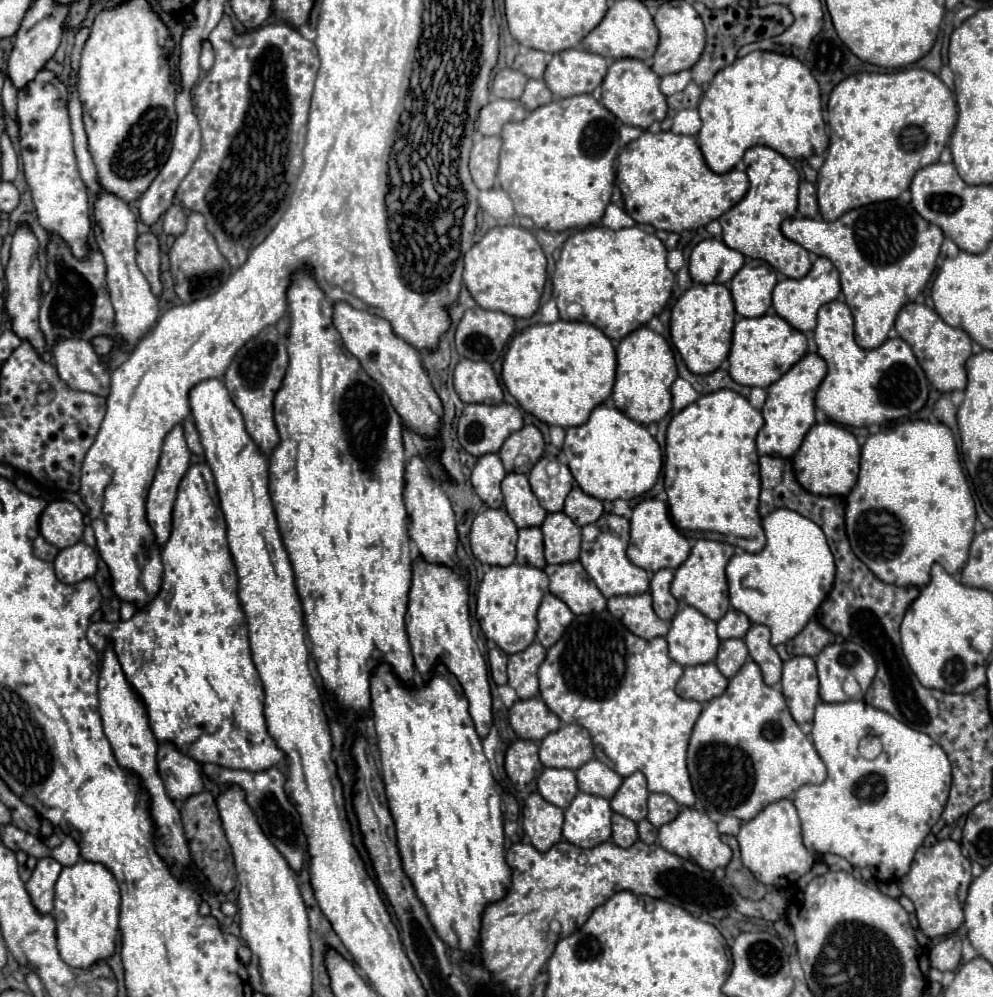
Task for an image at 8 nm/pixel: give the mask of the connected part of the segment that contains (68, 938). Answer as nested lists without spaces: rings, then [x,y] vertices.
[[[86,860],[66,866],[56,882],[56,898],[52,918],[56,920],[56,938],[60,958],[68,966],[88,970],[90,966],[108,960],[116,950],[118,936],[120,890],[114,876],[102,866]]]

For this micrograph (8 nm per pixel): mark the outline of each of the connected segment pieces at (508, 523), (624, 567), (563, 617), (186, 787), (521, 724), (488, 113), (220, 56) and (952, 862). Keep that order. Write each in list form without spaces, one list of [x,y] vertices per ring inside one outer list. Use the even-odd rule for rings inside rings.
[[[486,508],[472,522],[472,554],[482,564],[504,566],[516,558],[518,528],[504,508]]]
[[[610,512],[602,514],[600,520],[596,520],[596,524],[588,524],[588,526],[582,528],[580,562],[584,564],[586,572],[596,582],[596,586],[600,588],[604,598],[634,596],[634,594],[648,590],[648,582],[650,582],[648,572],[634,566],[626,556],[626,548],[628,548],[628,542],[630,542],[628,530],[630,530],[630,522],[626,518],[610,514]]]
[[[550,592],[544,594],[542,604],[538,608],[538,642],[544,644],[544,648],[556,644],[556,640],[564,634],[572,618],[572,610],[560,598]]]
[[[162,742],[158,748],[158,772],[168,796],[176,802],[202,792],[204,788],[198,762],[182,754],[172,742]]]
[[[526,698],[516,700],[514,706],[508,710],[510,726],[514,732],[532,742],[540,742],[546,734],[560,728],[560,718],[548,710],[544,700],[540,698]]]
[[[494,98],[480,112],[478,132],[484,136],[498,136],[506,122],[518,122],[518,120],[524,120],[524,116],[526,116],[526,110],[518,100]]]
[[[224,16],[210,32],[210,42],[216,52],[216,62],[200,80],[196,92],[192,92],[202,130],[202,150],[190,174],[178,186],[176,198],[184,208],[200,212],[206,218],[208,232],[214,236],[222,256],[236,270],[248,258],[256,238],[272,230],[290,204],[296,178],[302,170],[308,110],[320,58],[316,46],[286,24],[268,24],[238,36],[234,34],[230,18]]]
[[[948,838],[948,840],[936,842],[930,848],[922,846],[914,856],[912,870],[904,878],[900,878],[898,888],[902,890],[904,896],[908,896],[914,902],[920,930],[928,938],[938,938],[958,930],[958,926],[964,922],[962,906],[968,894],[970,882],[972,882],[970,860],[964,858],[960,846]]]

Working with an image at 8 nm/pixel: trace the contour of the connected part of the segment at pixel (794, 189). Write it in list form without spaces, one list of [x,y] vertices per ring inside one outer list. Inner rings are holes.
[[[768,146],[750,148],[744,154],[744,164],[750,178],[750,188],[734,208],[720,216],[718,222],[722,226],[723,242],[726,242],[726,246],[742,252],[744,256],[766,260],[768,264],[772,264],[772,268],[776,268],[788,278],[804,278],[812,266],[808,250],[784,238],[784,234],[780,232],[782,220],[797,213],[800,176],[796,168],[782,154]]]

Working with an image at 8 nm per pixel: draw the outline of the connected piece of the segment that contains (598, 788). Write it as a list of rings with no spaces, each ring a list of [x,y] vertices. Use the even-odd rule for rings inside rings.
[[[592,758],[582,768],[576,770],[576,780],[582,792],[604,796],[606,800],[610,800],[622,784],[622,776],[618,776],[614,770],[610,770],[596,758]]]

